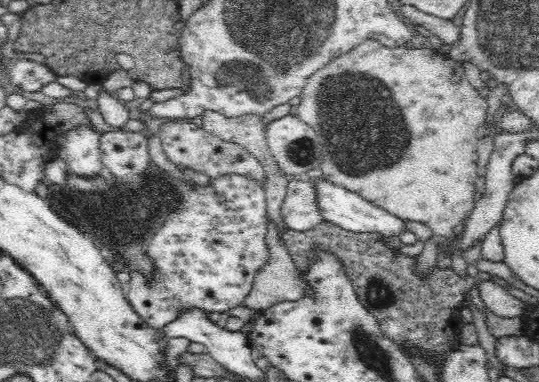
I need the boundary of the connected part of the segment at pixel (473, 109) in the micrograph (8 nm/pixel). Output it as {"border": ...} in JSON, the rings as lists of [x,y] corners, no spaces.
{"border":[[[364,41],[359,47],[355,47],[353,51],[343,53],[341,57],[333,59],[323,69],[318,68],[317,70],[313,69],[313,71],[310,71],[309,75],[303,79],[299,99],[295,99],[295,102],[291,106],[293,107],[293,115],[311,126],[315,130],[315,133],[325,139],[323,145],[325,149],[323,149],[320,168],[324,173],[325,179],[329,182],[361,195],[361,197],[370,201],[371,204],[384,209],[390,214],[396,215],[402,220],[423,223],[427,227],[431,227],[435,234],[444,236],[450,241],[455,237],[455,233],[461,232],[465,221],[467,221],[467,217],[469,217],[469,213],[471,213],[473,201],[480,194],[480,191],[483,190],[481,188],[482,181],[477,185],[477,180],[482,180],[478,175],[476,166],[479,160],[477,145],[480,140],[477,138],[477,131],[481,129],[481,126],[483,126],[483,123],[487,119],[488,101],[483,99],[477,89],[471,86],[467,78],[465,78],[464,68],[459,61],[453,61],[451,57],[442,57],[437,51],[427,48],[414,49],[414,47],[407,46],[400,49],[388,49],[387,47],[383,47],[379,41]]]}

